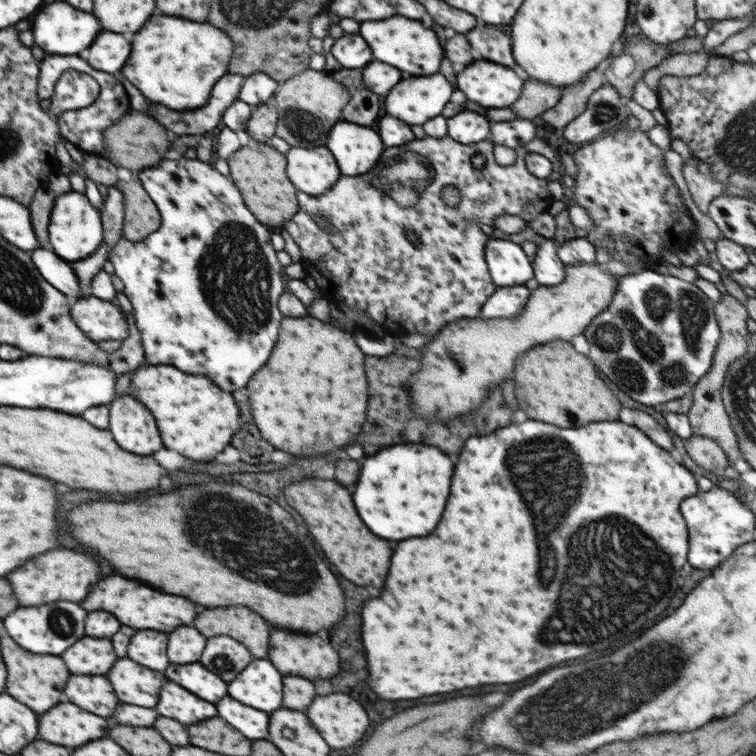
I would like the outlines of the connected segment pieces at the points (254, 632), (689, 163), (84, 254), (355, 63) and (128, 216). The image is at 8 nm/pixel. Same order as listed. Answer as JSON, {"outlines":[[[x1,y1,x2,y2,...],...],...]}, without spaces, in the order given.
{"outlines":[[[226,606,226,608,206,608,194,620,194,628,206,638,214,634,228,634,242,642,252,656,268,656,268,624,248,610,246,606]],[[690,156,686,160,686,165,684,165,682,172,696,208,708,215,709,204,714,198,723,194,727,185,724,182,714,180,709,175,700,173,697,168,698,163,698,159]],[[70,190,58,195,48,227,48,238,53,246,53,251,66,262,89,258,100,246,102,238,105,238,105,230,102,230,103,222,104,220,100,220,100,212,85,194]],[[359,32,336,39,331,54,344,68,363,69,372,60,372,50]],[[138,178,128,182,118,180,116,187,124,197,123,236,132,242,138,242,158,230,161,216,142,182]]]}

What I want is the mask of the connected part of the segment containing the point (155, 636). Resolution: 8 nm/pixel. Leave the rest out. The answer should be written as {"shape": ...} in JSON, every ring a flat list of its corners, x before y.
{"shape":[[140,630,132,636,126,656,150,670,164,672,170,666,168,656,166,656,166,640,168,636,162,632]]}

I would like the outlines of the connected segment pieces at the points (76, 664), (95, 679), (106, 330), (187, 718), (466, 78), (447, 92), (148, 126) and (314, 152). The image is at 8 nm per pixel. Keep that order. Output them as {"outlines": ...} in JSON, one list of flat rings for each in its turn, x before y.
{"outlines":[[[82,638,82,642,76,642,62,654,66,658,66,666,74,670,74,674,106,674,114,660,114,648,110,640,98,640,98,638]],[[70,676,70,686,66,686,70,702,90,710,92,714,112,716,116,710,116,694,104,676]],[[90,294,78,298,71,310,74,322,95,343,101,340,123,341,128,336,125,313,114,301]],[[166,682,160,688,160,700,156,704,156,710,160,716,174,718,182,724,194,724,198,720,216,716,216,708,210,702,194,696,176,682]],[[476,60,466,70,458,74,458,90,466,94,468,100,486,106,500,108,510,106,522,92,524,80,506,66]],[[442,74,412,76,386,96,386,112,406,124,424,124,438,116,452,98,452,84]],[[131,109,120,122,102,132,104,137,104,157,116,166,141,171,158,165,165,158,171,156,171,142,173,135,162,124,150,116]],[[327,146,291,147,285,154,288,178,298,191,320,196,328,192,341,176,338,163]]]}

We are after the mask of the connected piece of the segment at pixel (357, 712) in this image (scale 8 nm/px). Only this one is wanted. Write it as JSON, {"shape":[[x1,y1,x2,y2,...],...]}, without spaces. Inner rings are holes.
{"shape":[[348,694,316,696,306,710,306,716,312,720,330,748,352,746,368,728,364,708]]}

